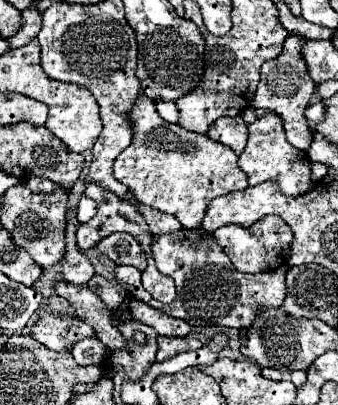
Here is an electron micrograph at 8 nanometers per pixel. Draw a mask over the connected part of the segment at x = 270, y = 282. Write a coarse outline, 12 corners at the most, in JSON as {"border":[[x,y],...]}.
{"border":[[213,234],[155,236],[153,258],[177,284],[153,300],[141,270],[117,282],[193,326],[245,328],[285,300],[287,266],[243,274]]}

